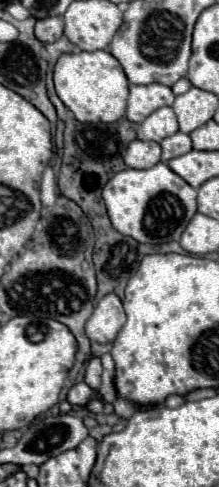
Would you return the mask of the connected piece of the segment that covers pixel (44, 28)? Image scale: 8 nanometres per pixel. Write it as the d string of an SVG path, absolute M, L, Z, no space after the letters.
M46 17L46 19L38 19L36 21L36 37L42 43L54 43L62 37L64 33L64 21L62 17Z

